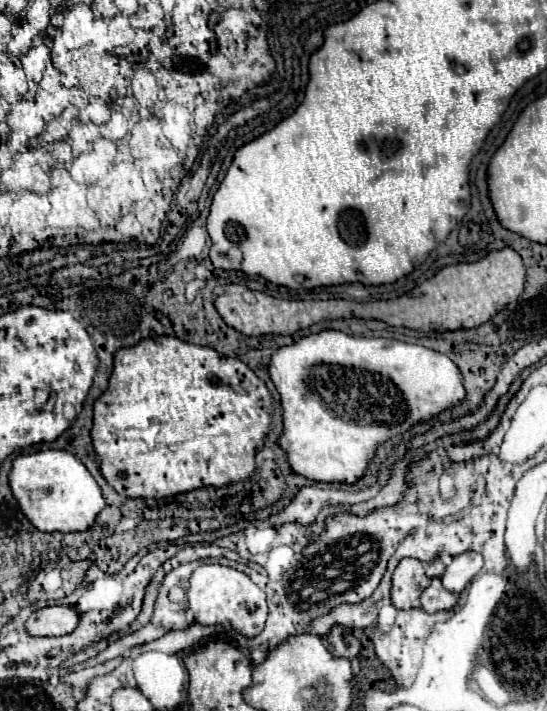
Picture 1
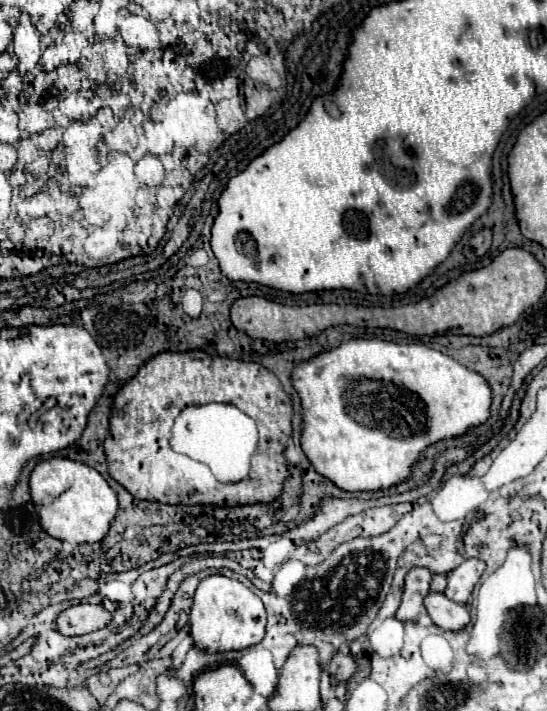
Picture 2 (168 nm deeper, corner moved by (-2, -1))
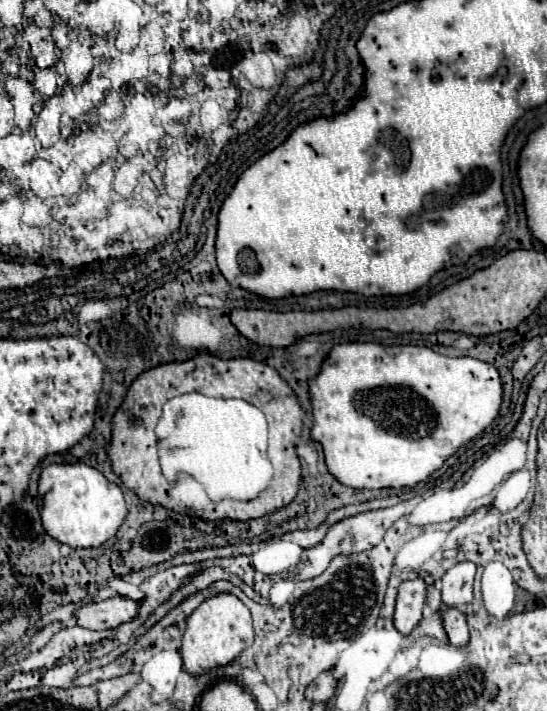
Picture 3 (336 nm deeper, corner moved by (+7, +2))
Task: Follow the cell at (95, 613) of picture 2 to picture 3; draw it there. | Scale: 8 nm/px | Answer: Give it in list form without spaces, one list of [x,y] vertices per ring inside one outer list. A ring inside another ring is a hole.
[[[117,596],[101,602],[91,602],[81,606],[75,612],[75,618],[79,626],[89,628],[89,630],[107,630],[107,628],[117,628],[119,624],[133,620],[139,614],[139,602]]]

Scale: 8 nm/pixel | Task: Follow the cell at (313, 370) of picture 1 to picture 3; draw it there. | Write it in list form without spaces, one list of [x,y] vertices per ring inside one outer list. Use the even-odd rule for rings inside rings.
[[[349,342],[349,344],[335,346],[329,352],[327,360],[323,362],[319,376],[315,376],[311,380],[309,392],[311,392],[313,418],[315,418],[311,438],[323,446],[329,472],[341,484],[351,486],[351,488],[403,488],[403,486],[415,486],[417,482],[423,482],[425,478],[429,478],[429,474],[439,470],[445,464],[445,460],[449,456],[453,456],[463,444],[467,444],[469,440],[479,436],[497,418],[497,414],[501,410],[501,402],[503,402],[503,382],[501,382],[499,370],[489,362],[469,358],[469,356],[449,358],[449,356],[437,354],[435,350],[431,350],[427,346],[389,346],[389,348],[385,348],[385,346],[379,346],[373,342]]]

